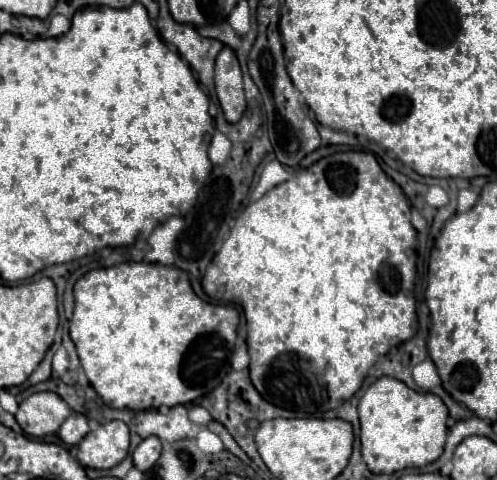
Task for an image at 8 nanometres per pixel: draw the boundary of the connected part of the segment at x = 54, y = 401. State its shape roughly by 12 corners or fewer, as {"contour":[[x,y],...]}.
{"contour":[[54,392],[28,396],[16,420],[34,438],[58,432],[70,416]]}

